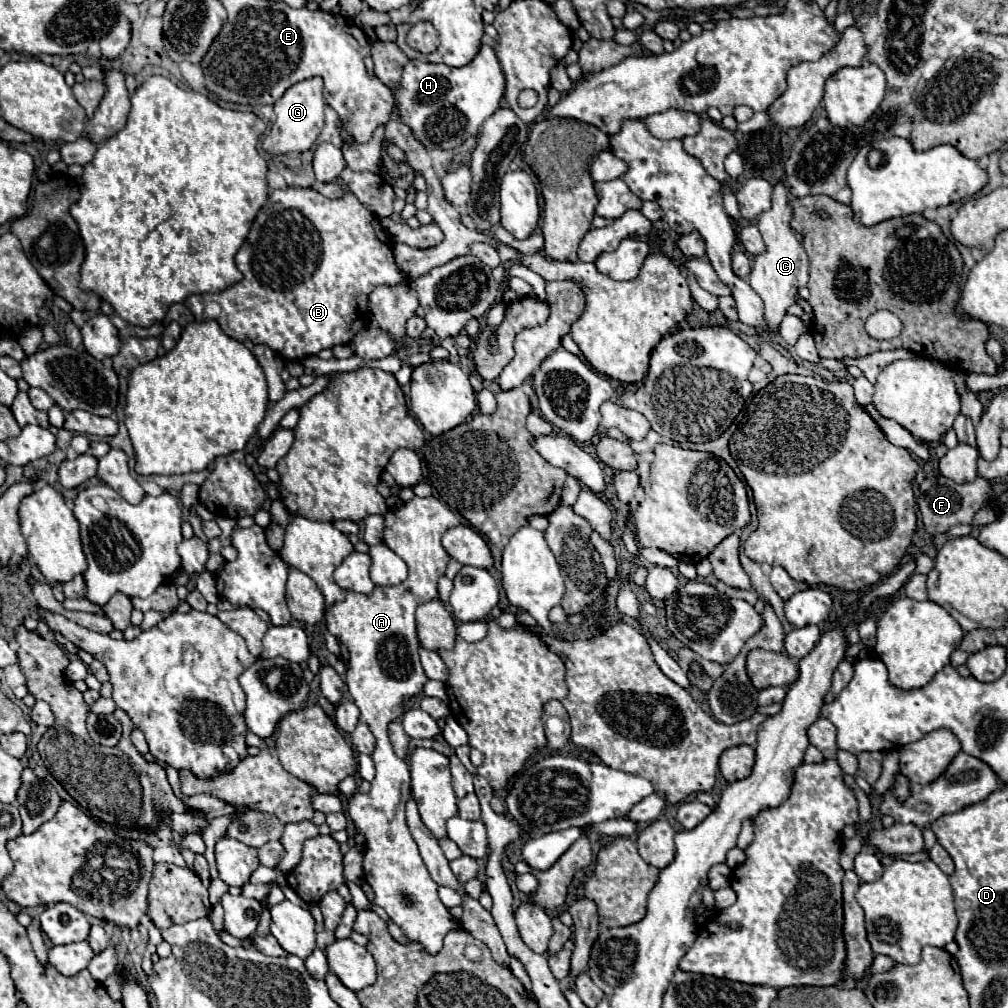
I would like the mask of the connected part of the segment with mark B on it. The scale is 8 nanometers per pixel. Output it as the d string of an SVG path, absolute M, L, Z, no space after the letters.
M297 187L273 191L267 207L257 213L251 223L249 237L235 255L235 263L237 269L243 271L243 279L219 293L191 295L185 299L185 305L195 315L195 321L213 319L231 339L263 343L283 359L299 361L309 355L317 355L321 349L347 345L359 329L369 325L367 297L371 289L379 285L399 285L405 281L405 275L393 259L391 247L393 243L377 217L367 211L353 193L329 199L315 189Z

